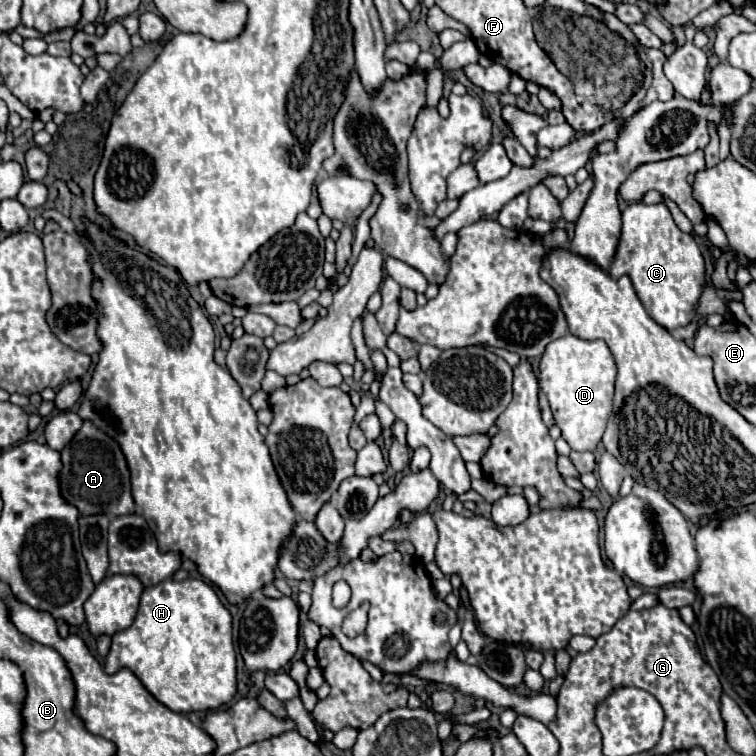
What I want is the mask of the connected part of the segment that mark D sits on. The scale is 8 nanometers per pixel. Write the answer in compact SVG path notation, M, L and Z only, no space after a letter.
M566 334L546 346L546 352L540 358L538 384L548 396L556 426L562 430L562 438L572 450L594 450L602 440L608 416L612 412L614 380L616 362L604 340L588 342Z

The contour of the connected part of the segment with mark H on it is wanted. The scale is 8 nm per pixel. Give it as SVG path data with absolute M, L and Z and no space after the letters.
M164 580L152 588L146 588L142 598L140 598L140 610L136 614L136 620L130 628L126 630L120 630L112 636L112 646L110 646L110 652L106 656L106 662L104 662L104 670L108 674L114 674L122 668L130 668L140 680L142 684L148 688L148 692L158 700L162 702L164 706L168 706L170 710L174 712L182 712L182 714L188 714L188 712L204 712L204 710L214 710L214 708L220 708L222 704L228 704L234 694L236 694L236 652L234 652L234 646L232 646L232 616L230 612L222 606L222 602L218 600L216 592L202 580L182 580L182 582L174 582L174 580Z

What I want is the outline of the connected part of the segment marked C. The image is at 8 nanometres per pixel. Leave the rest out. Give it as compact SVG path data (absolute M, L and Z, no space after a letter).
M634 202L622 212L622 236L610 266L610 276L614 280L628 276L646 312L666 330L688 326L694 320L706 284L704 258L694 236L684 234L674 224L664 204L648 206L644 202Z

